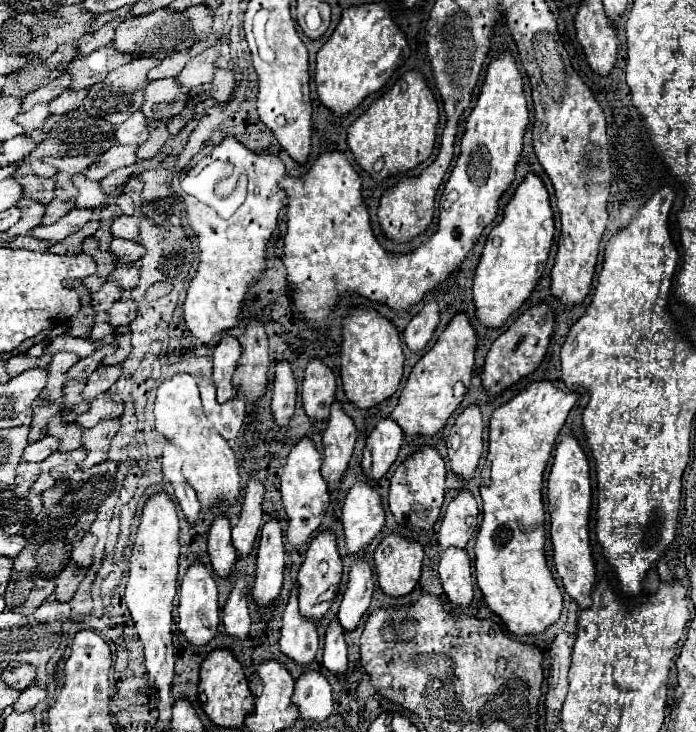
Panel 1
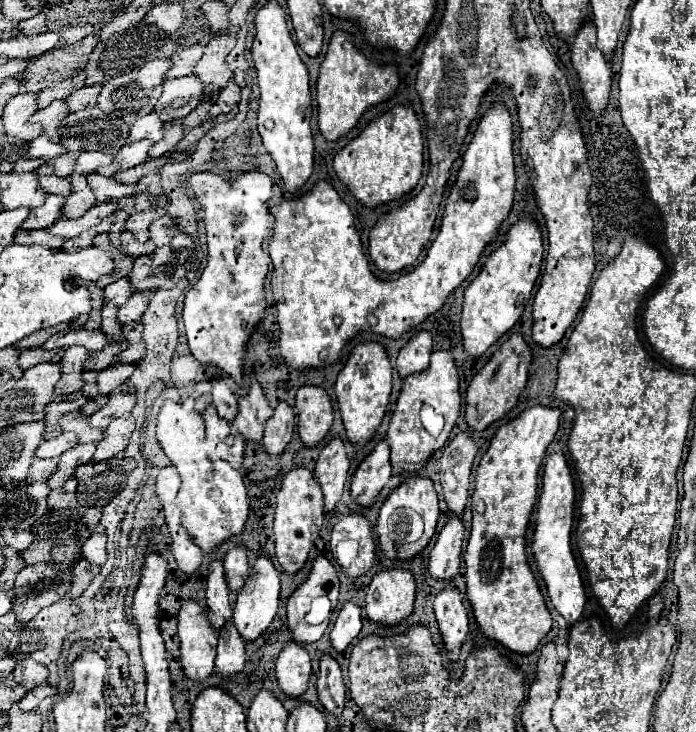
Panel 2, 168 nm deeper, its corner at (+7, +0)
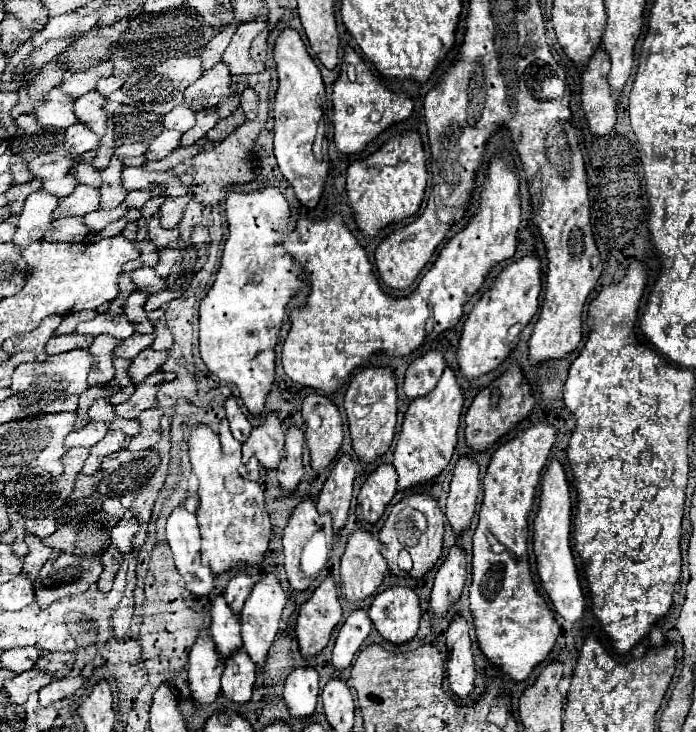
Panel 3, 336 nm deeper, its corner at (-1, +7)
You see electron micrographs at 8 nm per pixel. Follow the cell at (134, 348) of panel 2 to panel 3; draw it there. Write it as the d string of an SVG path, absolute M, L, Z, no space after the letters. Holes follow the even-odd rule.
M150 313L150 319L152 319L152 323L154 323L154 327L156 327L156 339L154 339L154 343L152 343L152 347L156 347L156 349L170 349L172 347L172 343L174 343L174 335L170 333L170 329L168 329L168 325L166 325L166 319L164 317L156 317L156 315L152 315Z

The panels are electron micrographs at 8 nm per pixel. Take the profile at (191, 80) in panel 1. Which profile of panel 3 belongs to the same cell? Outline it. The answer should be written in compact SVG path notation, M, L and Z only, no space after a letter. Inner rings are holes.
M250 21L250 23L242 23L236 31L236 35L232 37L226 53L224 53L224 63L230 65L232 75L250 75L250 73L262 73L266 69L264 63L254 61L250 57L250 45L256 39L256 35L266 29L268 23L266 21Z

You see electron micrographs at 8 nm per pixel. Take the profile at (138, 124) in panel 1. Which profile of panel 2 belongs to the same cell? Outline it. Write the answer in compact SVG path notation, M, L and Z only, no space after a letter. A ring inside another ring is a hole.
M146 114L142 118L138 118L132 126L130 126L130 132L128 132L128 138L130 140L152 140L152 142L158 142L162 138L162 120L156 118L156 114Z

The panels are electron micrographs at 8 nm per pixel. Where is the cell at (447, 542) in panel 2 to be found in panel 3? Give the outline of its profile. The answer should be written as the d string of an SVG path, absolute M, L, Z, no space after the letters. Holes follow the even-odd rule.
M452 547L446 561L436 573L432 597L430 597L430 607L438 619L442 619L450 607L460 599L464 581L466 581L466 559L464 551L460 547Z

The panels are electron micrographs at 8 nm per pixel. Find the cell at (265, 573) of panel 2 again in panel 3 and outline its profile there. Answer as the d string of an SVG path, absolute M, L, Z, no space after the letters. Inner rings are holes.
M262 573L260 583L254 587L250 597L246 599L246 605L244 605L242 615L240 615L242 641L244 641L242 649L256 663L258 669L266 663L268 649L270 649L270 645L272 645L272 641L274 641L274 637L278 633L278 623L280 623L280 615L282 615L284 603L286 603L286 597L284 597L284 591L282 591L276 575L274 573Z

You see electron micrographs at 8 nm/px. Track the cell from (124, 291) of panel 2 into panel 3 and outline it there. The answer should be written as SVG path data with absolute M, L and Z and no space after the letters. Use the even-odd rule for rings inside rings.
M150 267L136 269L134 275L132 275L132 279L134 279L134 283L136 283L136 289L148 291L148 293L156 293L156 291L160 291L162 287L168 287L166 279L162 279L160 275L156 275L156 271L150 269Z

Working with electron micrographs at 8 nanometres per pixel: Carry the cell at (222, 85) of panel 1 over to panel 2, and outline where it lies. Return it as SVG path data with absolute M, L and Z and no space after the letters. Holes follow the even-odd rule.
M230 80L228 86L218 92L216 104L220 106L220 110L222 110L224 114L228 114L228 112L234 110L234 106L238 104L238 100L240 100L240 88L238 88L238 84L236 84L234 80Z

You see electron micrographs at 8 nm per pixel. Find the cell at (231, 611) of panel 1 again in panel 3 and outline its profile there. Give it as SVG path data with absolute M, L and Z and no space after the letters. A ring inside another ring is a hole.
M236 651L230 659L226 659L224 675L222 675L222 693L238 705L244 705L252 697L256 681L256 665L244 651Z

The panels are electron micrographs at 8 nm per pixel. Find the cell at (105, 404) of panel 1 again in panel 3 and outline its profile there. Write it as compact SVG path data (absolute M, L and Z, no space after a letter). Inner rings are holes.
M156 371L152 373L144 383L136 385L134 395L124 401L122 405L116 407L116 415L126 417L126 419L136 419L136 415L140 415L146 409L152 409L156 405L156 391L164 381L172 381L176 375L174 373L166 373L166 371Z

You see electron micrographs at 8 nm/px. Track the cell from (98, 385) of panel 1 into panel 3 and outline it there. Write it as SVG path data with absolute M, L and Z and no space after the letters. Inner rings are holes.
M144 349L140 355L134 357L132 367L130 367L130 375L134 383L142 383L148 375L156 373L168 359L168 351L154 351L154 349Z

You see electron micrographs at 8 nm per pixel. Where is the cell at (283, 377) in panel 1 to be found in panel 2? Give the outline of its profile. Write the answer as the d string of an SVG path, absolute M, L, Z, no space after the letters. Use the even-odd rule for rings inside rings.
M278 402L272 418L268 418L264 424L262 442L264 442L266 452L272 456L280 454L290 442L292 430L294 430L294 412L286 402Z

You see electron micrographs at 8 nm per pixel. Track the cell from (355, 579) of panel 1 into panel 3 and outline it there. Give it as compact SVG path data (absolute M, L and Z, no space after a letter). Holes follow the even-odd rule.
M354 611L338 631L338 639L332 651L332 667L344 671L354 661L360 645L372 631L372 623L366 611Z

